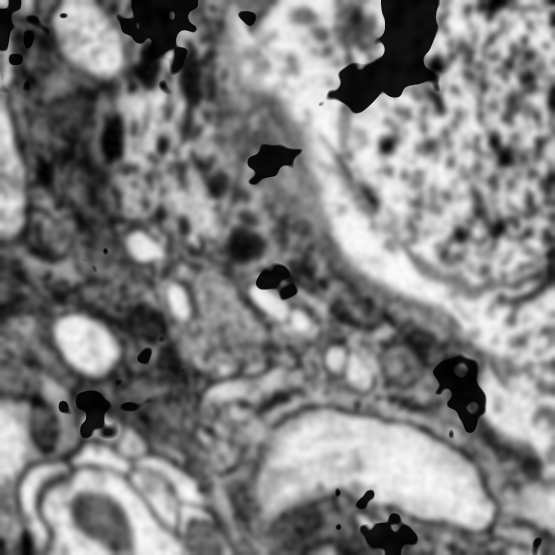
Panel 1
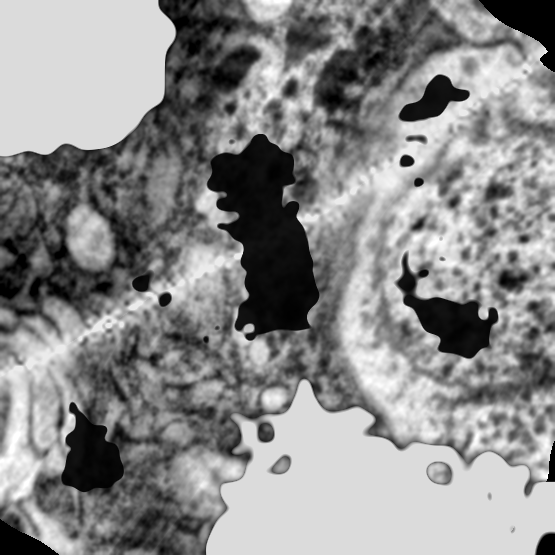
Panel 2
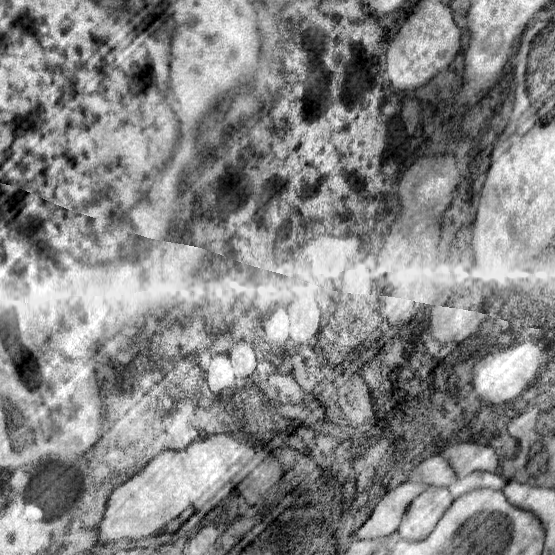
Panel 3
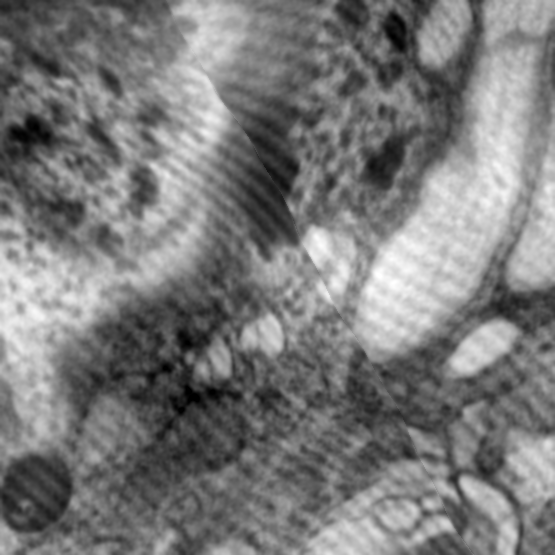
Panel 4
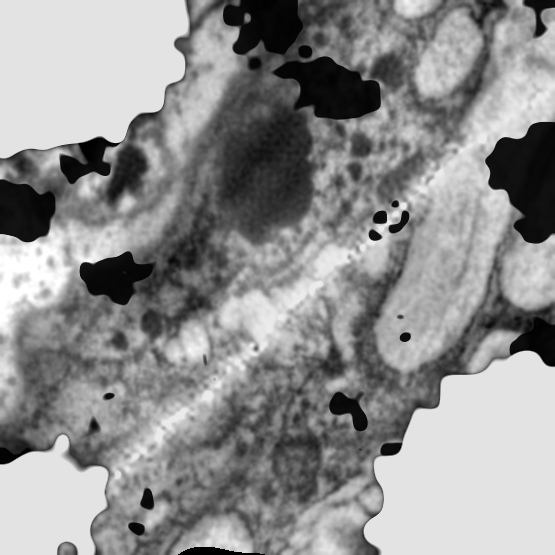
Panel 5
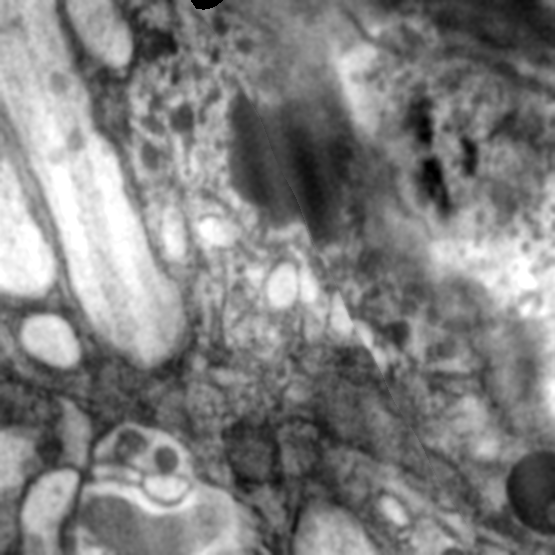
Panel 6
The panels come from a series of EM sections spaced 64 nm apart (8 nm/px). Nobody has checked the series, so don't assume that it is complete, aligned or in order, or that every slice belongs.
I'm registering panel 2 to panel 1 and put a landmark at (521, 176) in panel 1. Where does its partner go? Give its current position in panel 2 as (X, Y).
(510, 303)

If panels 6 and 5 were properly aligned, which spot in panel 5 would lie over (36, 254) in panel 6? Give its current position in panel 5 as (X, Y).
(519, 271)

